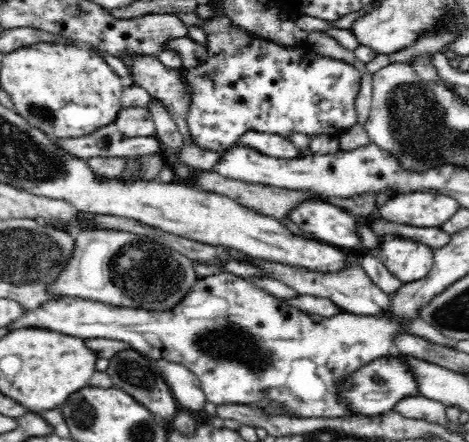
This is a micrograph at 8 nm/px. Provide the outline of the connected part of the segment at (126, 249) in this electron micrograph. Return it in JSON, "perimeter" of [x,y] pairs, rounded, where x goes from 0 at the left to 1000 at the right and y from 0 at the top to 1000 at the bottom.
{"perimeter":[[[237,518],[175,523],[158,536],[162,541],[160,563],[151,572],[154,581],[143,595],[141,609],[122,629],[122,636],[100,645],[100,654],[109,654],[100,661],[109,661],[113,670],[194,676],[241,695],[356,704],[365,695],[373,695],[424,631],[412,609],[414,593],[403,581],[320,536]]]}

